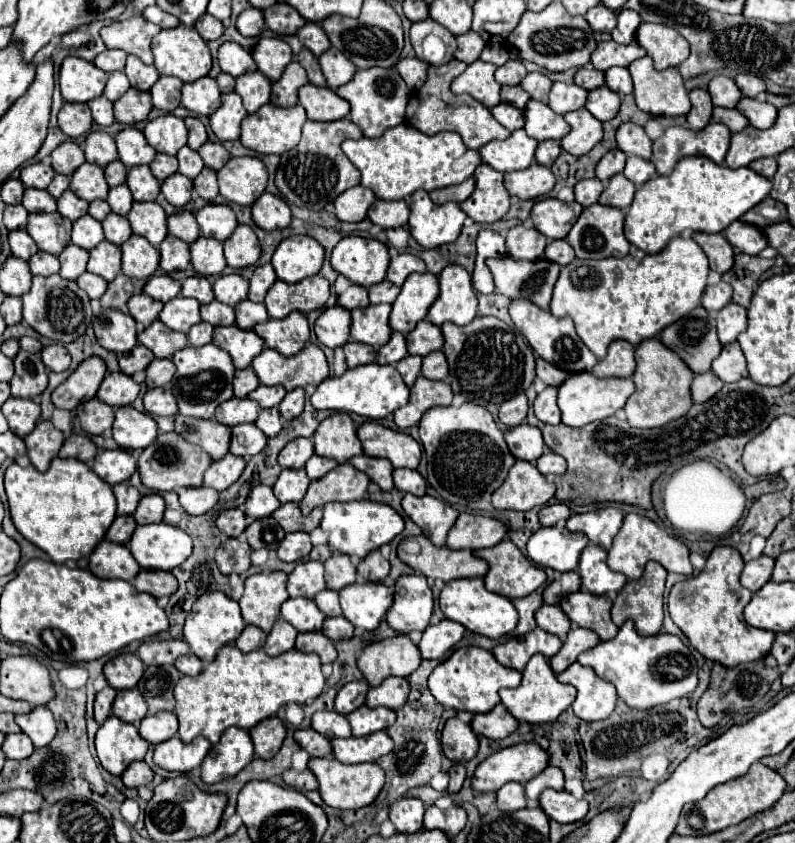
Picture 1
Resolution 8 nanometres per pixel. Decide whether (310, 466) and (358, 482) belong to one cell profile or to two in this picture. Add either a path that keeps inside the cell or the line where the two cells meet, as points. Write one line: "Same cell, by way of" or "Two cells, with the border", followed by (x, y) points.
Two cells, with the border (312, 480), (316, 481), (321, 479), (321, 477), (327, 476), (327, 473), (330, 473), (333, 469), (335, 469), (335, 467), (337, 467), (338, 464)

